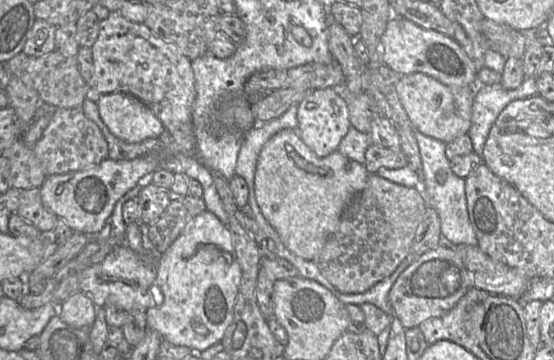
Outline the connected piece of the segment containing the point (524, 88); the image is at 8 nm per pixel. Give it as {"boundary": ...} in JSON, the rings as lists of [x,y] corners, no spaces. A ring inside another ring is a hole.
{"boundary":[[[526,78],[513,90],[504,89],[500,83],[475,87],[471,125],[468,130],[473,152],[482,159],[483,148],[489,132],[499,114],[512,101],[538,95],[536,78]]]}

